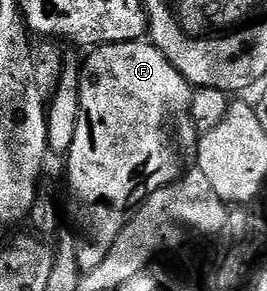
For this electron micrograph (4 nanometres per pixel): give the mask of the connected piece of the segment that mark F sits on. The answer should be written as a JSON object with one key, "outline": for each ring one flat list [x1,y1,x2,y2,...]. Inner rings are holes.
{"outline":[[151,41,115,42,109,46,97,46,89,54,92,55,89,58,85,57,80,67,78,128,74,131,74,144,70,144,66,155,66,161,68,161,68,198,72,201,72,222,76,225,74,230,78,235,76,260,81,271,84,272,98,268,98,264,102,264,102,260,106,260,114,240,118,240,118,236,124,231,124,225,128,222,130,215,143,203,145,198,152,195,155,190,161,190,164,186,172,186,177,181,175,178,183,172,184,165,195,159,198,141,198,131,192,121,191,112,194,87,192,83,185,80,182,72,178,72,178,68,174,68,174,64,170,64,170,60,166,60,163,52,152,45]]}

